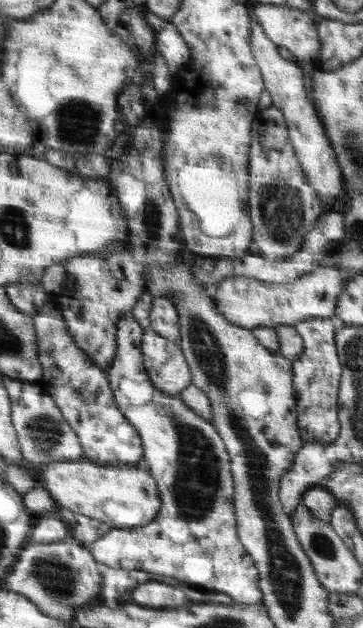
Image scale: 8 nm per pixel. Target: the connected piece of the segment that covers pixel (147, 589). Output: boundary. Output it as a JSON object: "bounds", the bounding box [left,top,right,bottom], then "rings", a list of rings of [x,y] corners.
{"bounds":[132,581,188,609],"rings":[[[155,581],[139,585],[132,595],[135,604],[153,609],[179,608],[188,602],[185,601],[183,591],[175,589],[170,584]]]}

